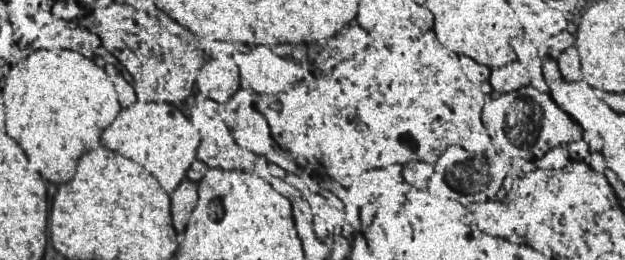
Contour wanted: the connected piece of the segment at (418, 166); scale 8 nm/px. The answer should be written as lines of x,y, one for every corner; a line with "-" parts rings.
409,162
403,166
403,180
415,190
425,190
431,174
433,174
433,166
423,162

